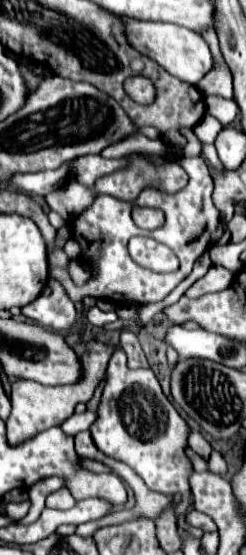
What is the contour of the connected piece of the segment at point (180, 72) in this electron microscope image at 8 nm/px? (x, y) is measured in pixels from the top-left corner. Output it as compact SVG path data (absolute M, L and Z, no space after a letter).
M127 16L123 20L127 22L129 42L137 50L141 50L141 54L159 62L167 72L171 72L179 80L189 82L189 84L199 84L203 80L203 76L207 76L215 68L215 58L211 54L211 48L199 32L185 28L185 26L177 26L177 24L141 22L141 20L133 20Z

